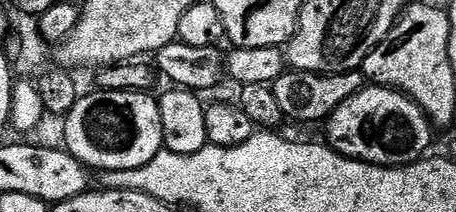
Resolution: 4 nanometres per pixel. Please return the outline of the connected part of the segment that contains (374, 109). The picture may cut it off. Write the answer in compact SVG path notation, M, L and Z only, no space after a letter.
M366 85L354 97L346 97L338 109L326 120L328 127L327 146L337 155L345 155L347 159L357 159L359 163L373 163L375 167L405 167L425 158L432 147L432 131L434 124L428 114L408 95L395 91L393 87Z

